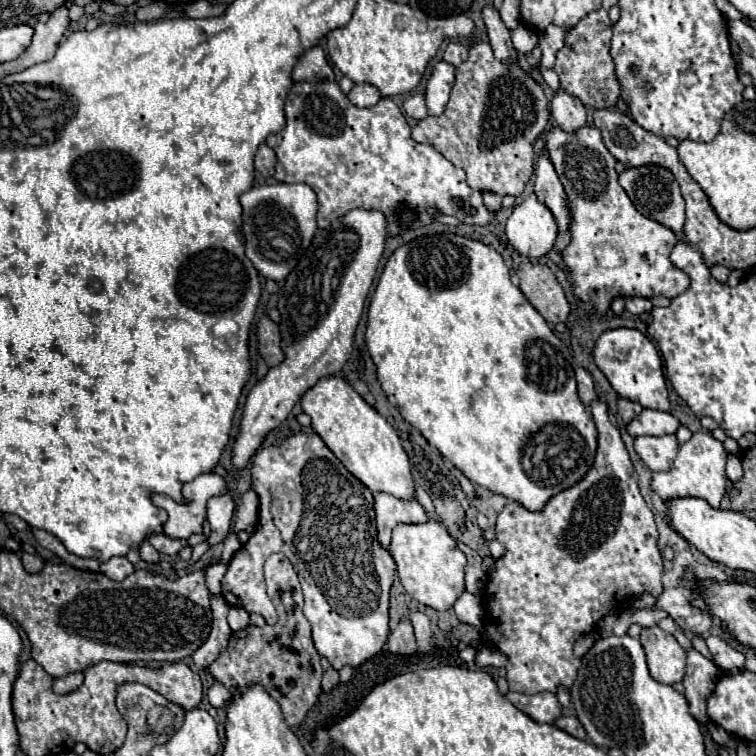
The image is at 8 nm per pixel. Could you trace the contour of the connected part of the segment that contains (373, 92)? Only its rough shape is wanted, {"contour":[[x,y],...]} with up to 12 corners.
{"contour":[[355,84],[347,96],[355,106],[369,108],[381,100],[371,84]]}

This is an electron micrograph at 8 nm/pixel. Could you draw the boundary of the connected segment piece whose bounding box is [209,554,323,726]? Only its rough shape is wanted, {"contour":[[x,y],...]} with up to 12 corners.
{"contour":[[283,554],[267,558],[273,626],[233,632],[209,666],[231,692],[263,684],[299,726],[323,668],[303,592]]}

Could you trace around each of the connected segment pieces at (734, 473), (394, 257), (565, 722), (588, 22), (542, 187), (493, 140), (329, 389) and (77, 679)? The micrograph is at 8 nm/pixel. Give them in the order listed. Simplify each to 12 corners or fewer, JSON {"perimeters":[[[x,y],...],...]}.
{"perimeters":[[[729,454],[727,478],[737,482],[743,476],[739,456]],[[495,248],[387,258],[367,348],[471,482],[541,510],[597,430]],[[575,716],[557,718],[555,726],[585,740],[585,728]],[[605,8],[573,26],[553,70],[591,108],[619,100]],[[545,154],[535,168],[535,196],[557,220],[555,250],[571,242],[569,200]],[[475,42],[415,142],[475,190],[521,196],[551,118],[541,84]],[[339,376],[301,396],[311,428],[371,492],[411,498],[395,428]],[[83,672],[57,678],[53,690],[57,694],[79,688]]]}

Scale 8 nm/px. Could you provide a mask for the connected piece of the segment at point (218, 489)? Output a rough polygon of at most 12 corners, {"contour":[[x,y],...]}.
{"contour":[[201,474],[183,486],[183,502],[151,494],[167,512],[165,536],[203,534],[205,506],[227,488],[223,476]]}

